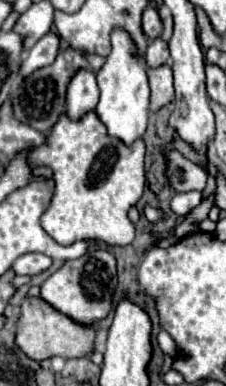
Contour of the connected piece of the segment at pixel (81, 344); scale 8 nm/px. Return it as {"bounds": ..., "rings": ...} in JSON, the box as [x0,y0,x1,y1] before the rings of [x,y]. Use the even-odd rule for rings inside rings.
{"bounds":[16,298,96,360],"rings":[[[26,298],[22,302],[22,316],[18,320],[16,344],[26,356],[34,360],[44,360],[52,356],[82,358],[94,352],[94,342],[96,342],[94,326],[80,326],[80,322],[72,322],[72,318],[60,314],[56,308],[48,306],[48,302],[44,302],[42,298]]]}

